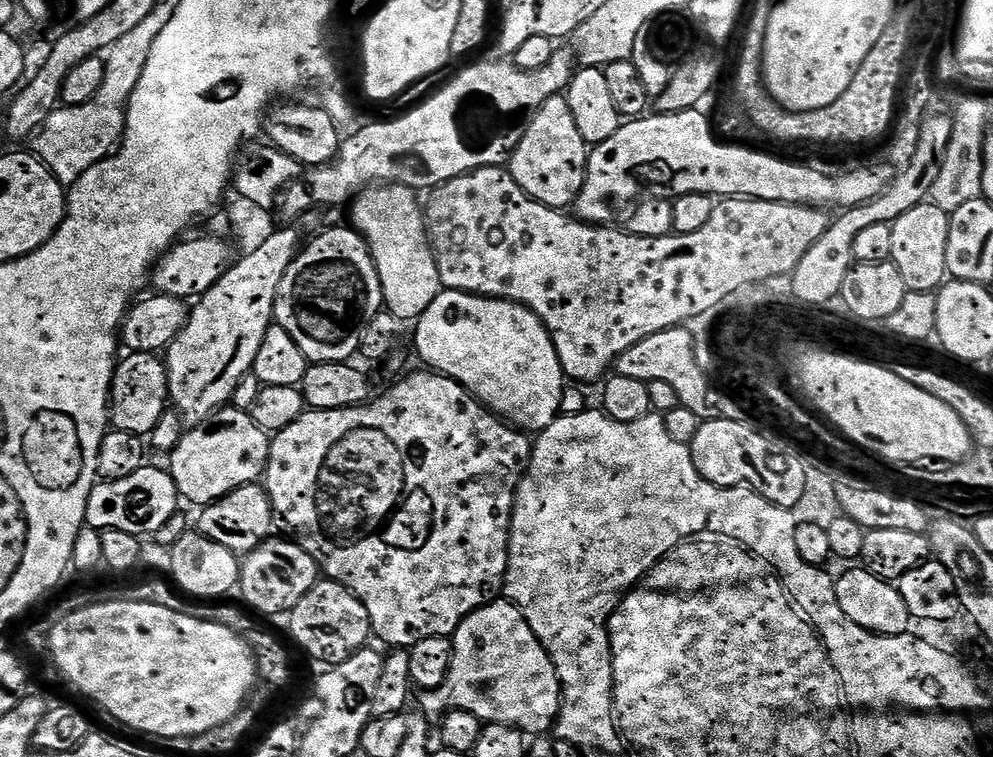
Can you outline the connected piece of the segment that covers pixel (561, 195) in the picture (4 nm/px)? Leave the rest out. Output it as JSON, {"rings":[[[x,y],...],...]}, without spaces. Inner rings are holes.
{"rings":[[[561,94],[550,98],[543,106],[531,113],[522,142],[518,142],[518,146],[512,151],[510,171],[514,182],[518,182],[518,186],[522,186],[522,190],[529,192],[538,202],[542,202],[548,208],[568,210],[575,205],[576,195],[584,185],[589,151],[590,145],[584,141],[578,126],[574,123],[574,114],[570,114],[568,97]]]}

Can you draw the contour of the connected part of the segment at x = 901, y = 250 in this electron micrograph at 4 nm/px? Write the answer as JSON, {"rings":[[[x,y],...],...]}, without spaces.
{"rings":[[[925,202],[914,206],[914,210],[906,210],[902,218],[894,221],[892,233],[894,234],[894,250],[891,261],[898,266],[898,271],[902,274],[902,282],[906,282],[909,292],[936,292],[945,283],[948,276],[946,266],[946,238],[950,238],[949,213],[943,212],[938,205],[933,202]]]}

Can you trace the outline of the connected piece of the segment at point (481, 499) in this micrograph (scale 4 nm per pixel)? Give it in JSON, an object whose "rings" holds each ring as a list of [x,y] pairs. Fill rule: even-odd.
{"rings":[[[431,370],[420,371],[424,372],[397,379],[397,384],[385,396],[377,395],[367,404],[325,412],[305,410],[294,422],[290,422],[290,426],[286,426],[286,430],[271,437],[268,446],[268,467],[264,469],[262,477],[262,483],[268,489],[272,511],[278,517],[279,523],[281,520],[293,532],[289,533],[300,548],[306,550],[306,554],[316,559],[316,564],[327,579],[337,580],[363,602],[372,623],[375,639],[388,644],[389,649],[410,649],[422,642],[422,638],[451,637],[465,616],[469,616],[483,604],[492,603],[501,595],[504,575],[508,569],[508,543],[516,487],[524,477],[524,471],[527,470],[532,457],[533,441],[521,429],[485,408],[449,376],[441,376],[440,373]]]}

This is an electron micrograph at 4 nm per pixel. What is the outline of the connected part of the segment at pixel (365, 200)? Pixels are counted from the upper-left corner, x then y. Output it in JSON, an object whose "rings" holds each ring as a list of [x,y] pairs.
{"rings":[[[404,184],[375,185],[359,193],[351,205],[353,227],[367,242],[378,270],[380,284],[383,286],[384,306],[387,306],[389,310],[386,310],[393,319],[396,317],[409,322],[419,319],[426,307],[430,306],[437,294],[442,291],[436,256],[433,254],[431,240],[428,237],[427,219],[416,196],[418,196],[417,191]]]}

